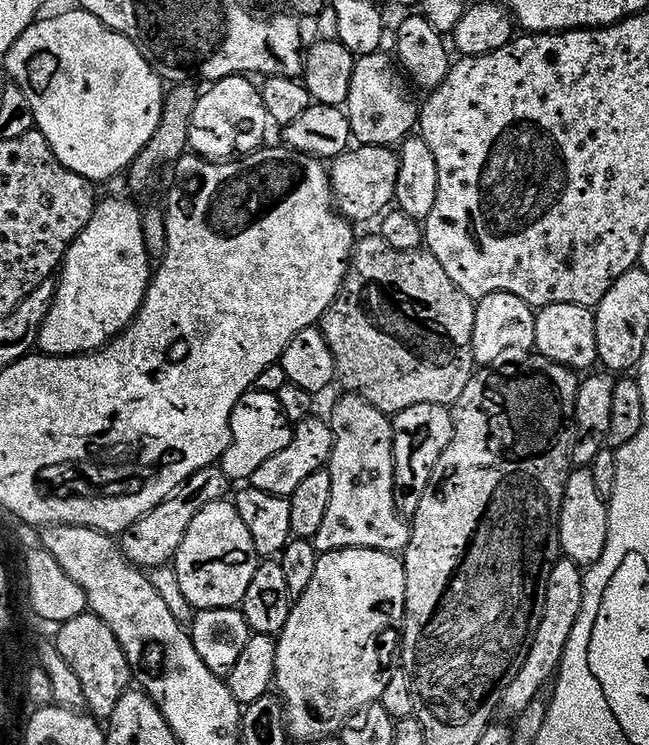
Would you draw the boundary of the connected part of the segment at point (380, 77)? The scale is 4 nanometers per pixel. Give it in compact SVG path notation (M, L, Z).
M384 54L362 56L353 63L346 115L353 137L361 145L396 146L407 140L418 128L417 105L414 106L408 101L408 96L404 93L391 62L384 57Z

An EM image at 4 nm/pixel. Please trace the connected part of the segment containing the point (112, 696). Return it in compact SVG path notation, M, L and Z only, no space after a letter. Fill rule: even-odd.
M85 614L59 625L59 629L64 634L55 635L54 646L62 648L66 660L71 660L70 666L78 674L84 691L83 703L92 707L90 712L93 717L111 717L122 695L120 671L125 671L126 661L124 651L120 649L120 643L114 638L110 626L106 626L106 622L102 622L97 616Z

